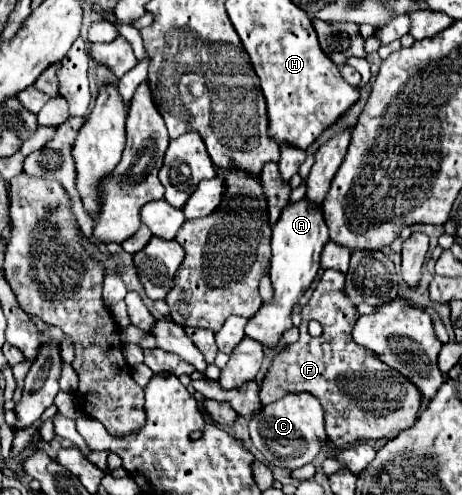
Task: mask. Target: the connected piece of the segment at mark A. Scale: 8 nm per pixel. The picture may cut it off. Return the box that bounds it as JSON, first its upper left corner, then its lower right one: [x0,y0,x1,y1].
[245,199,329,349]

